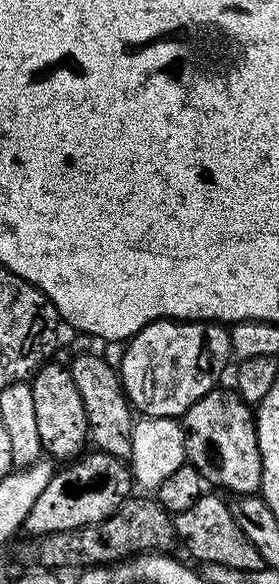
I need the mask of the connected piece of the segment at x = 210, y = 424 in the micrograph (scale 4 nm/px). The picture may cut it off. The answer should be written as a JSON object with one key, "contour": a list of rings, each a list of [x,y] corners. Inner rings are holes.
{"contour":[[[223,389],[205,392],[205,396],[194,402],[181,419],[187,462],[197,468],[204,483],[216,491],[231,496],[259,494],[263,484],[263,469],[261,448],[255,431],[256,411],[245,400],[241,400],[234,389]]]}

